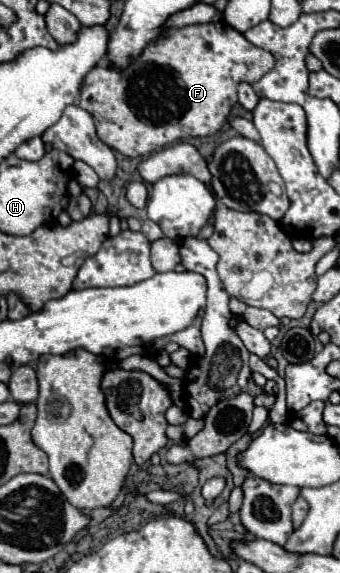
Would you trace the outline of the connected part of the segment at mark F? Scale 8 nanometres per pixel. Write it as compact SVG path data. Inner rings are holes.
M226 22L190 24L184 28L172 28L164 38L150 44L140 58L136 58L126 70L110 66L96 66L88 72L84 88L80 92L78 106L84 108L96 124L98 138L112 150L130 158L140 158L164 144L180 138L210 136L226 124L232 104L236 104L236 88L240 80L256 82L274 68L274 56L262 48L256 48Z

